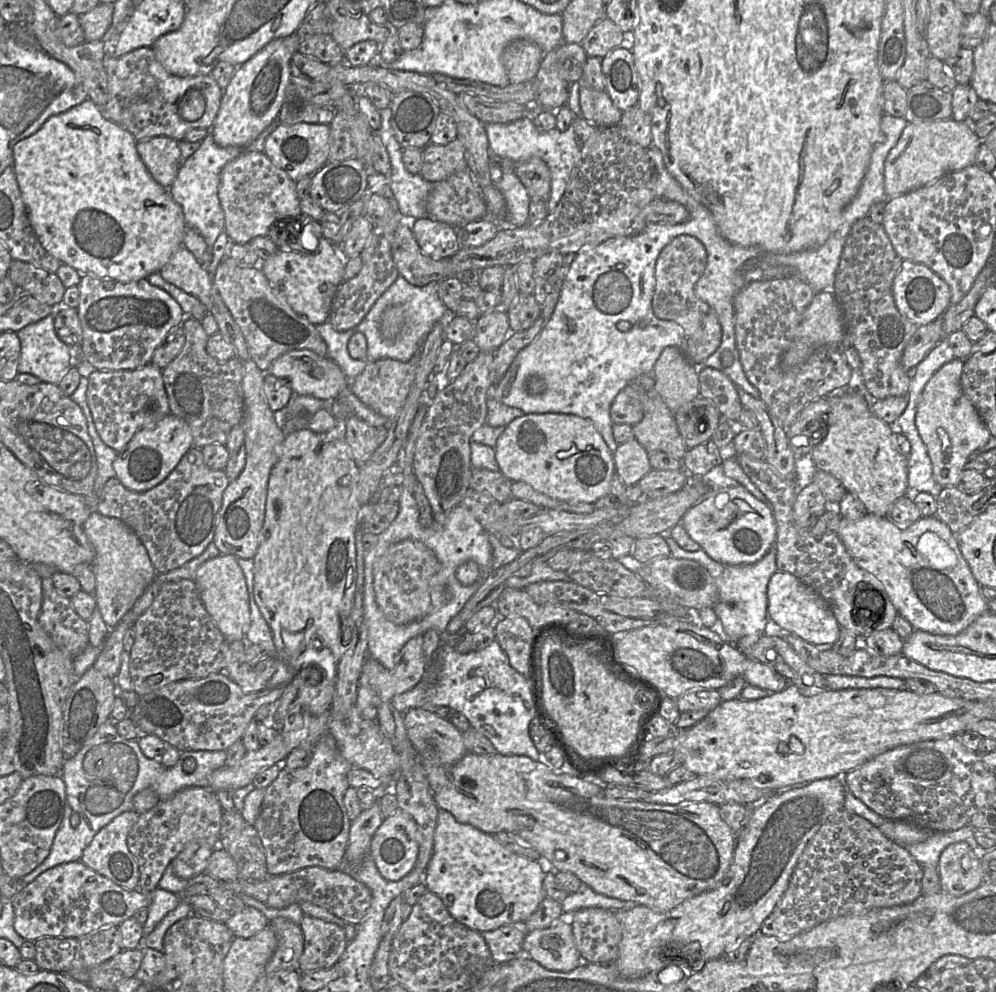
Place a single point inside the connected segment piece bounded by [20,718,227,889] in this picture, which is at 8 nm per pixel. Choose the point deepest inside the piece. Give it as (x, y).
(101, 779)

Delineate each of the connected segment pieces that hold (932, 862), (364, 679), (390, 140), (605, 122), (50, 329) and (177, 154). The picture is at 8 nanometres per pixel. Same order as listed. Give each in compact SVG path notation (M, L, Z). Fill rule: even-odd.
M966 825L953 831L931 833L925 841L906 845L906 849L921 865L937 867L941 854L954 843L966 842L980 852L973 829L971 825Z
M423 635L410 639L395 657L395 667L385 668L377 660L368 657L363 665L358 682L356 707L367 719L377 721L378 706L391 702L393 697L414 688L423 678L427 668L427 659L423 650Z
M389 107L379 110L381 126L376 132L385 145L390 162L390 188L397 200L403 217L427 218L426 205L431 183L420 174L414 175L406 170L402 160L403 149L397 142L391 127L392 110Z
M583 76L580 84L580 109L582 117L597 127L617 126L622 113L612 102L606 91L596 91L587 87Z
M54 313L36 323L27 325L16 334L21 347L18 374L31 374L41 382L58 385L70 367L77 367L82 362L83 356L81 356L80 346L69 347L57 337L54 330Z
M165 136L137 141L137 152L152 178L169 188L183 162L179 142Z

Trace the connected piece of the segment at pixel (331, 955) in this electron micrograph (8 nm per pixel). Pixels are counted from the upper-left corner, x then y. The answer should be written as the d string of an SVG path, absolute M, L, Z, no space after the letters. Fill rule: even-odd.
M304 915L300 927L304 951L299 960L299 973L330 969L344 953L348 942L345 928Z

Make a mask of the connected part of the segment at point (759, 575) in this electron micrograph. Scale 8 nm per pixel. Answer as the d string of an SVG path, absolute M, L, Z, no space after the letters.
M669 534L664 536L671 556L679 559L690 559L704 566L713 578L718 589L718 601L714 612L718 617L718 629L725 640L736 644L747 636L762 636L767 623L772 620L767 612L767 587L772 575L778 570L776 566L776 542L757 562L751 564L728 565L713 560L703 550L686 551L682 549Z

